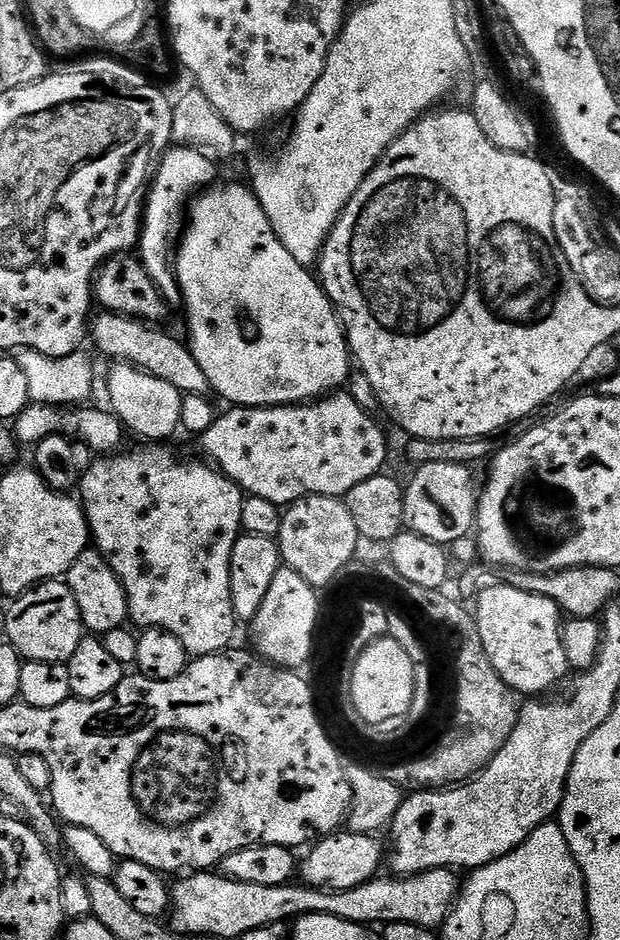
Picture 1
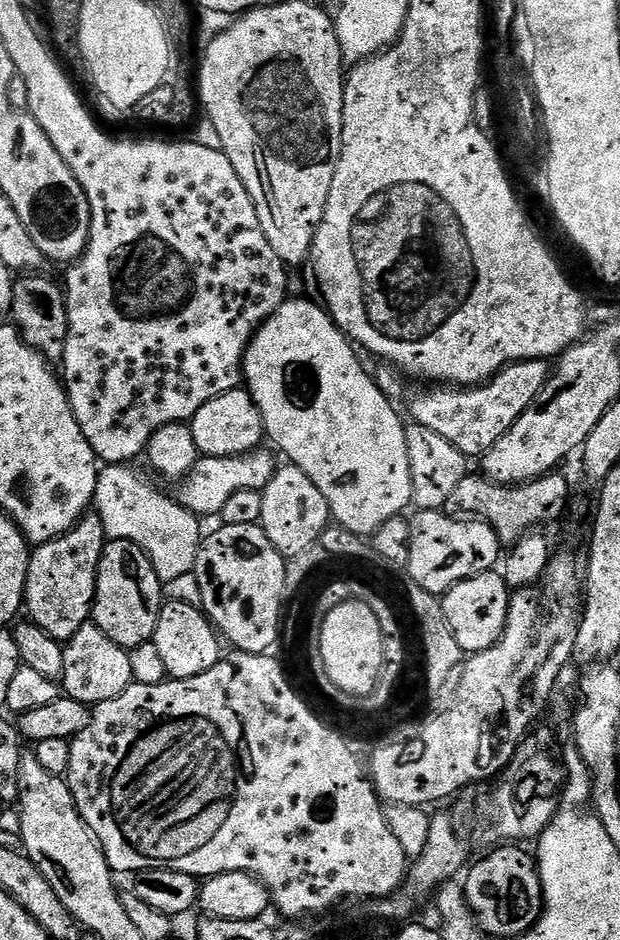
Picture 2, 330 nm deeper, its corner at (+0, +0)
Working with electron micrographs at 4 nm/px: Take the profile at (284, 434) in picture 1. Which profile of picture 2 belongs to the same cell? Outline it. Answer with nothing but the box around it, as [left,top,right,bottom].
[174,446,278,518]

